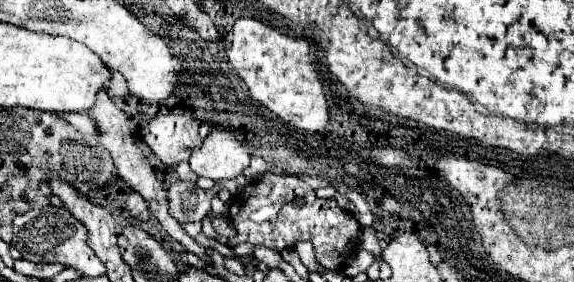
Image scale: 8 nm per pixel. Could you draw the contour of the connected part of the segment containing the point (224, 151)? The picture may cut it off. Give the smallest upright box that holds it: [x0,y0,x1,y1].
[191,131,249,181]

